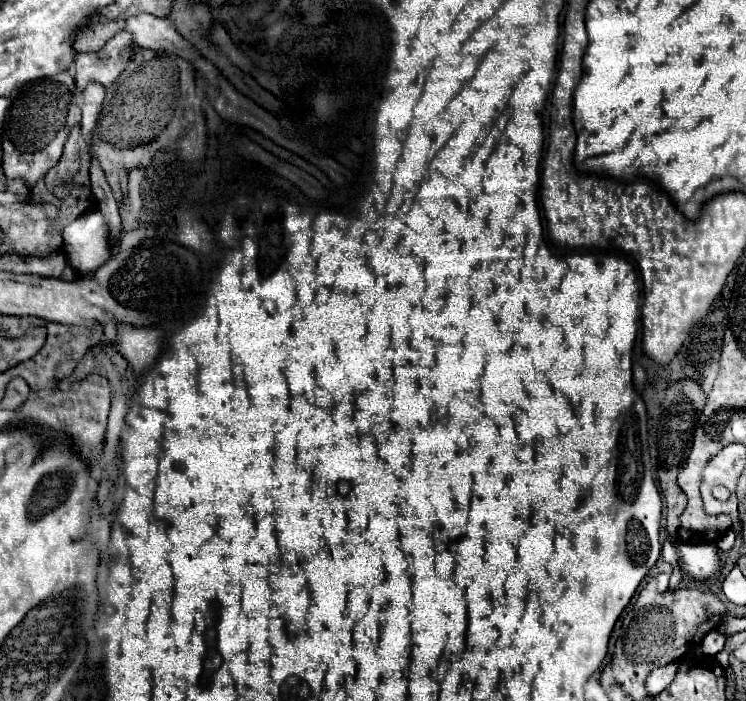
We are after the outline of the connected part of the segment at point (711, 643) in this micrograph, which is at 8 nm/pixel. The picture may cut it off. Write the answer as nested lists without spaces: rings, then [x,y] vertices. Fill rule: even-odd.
[[[712,631],[710,635],[706,635],[704,637],[704,641],[702,641],[702,653],[706,653],[706,655],[716,655],[722,647],[724,647],[724,643],[726,643],[726,639],[724,639],[724,635],[720,635],[718,631]]]

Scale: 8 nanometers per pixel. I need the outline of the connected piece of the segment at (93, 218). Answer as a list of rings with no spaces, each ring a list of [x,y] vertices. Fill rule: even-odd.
[[[98,211],[84,213],[64,229],[62,247],[78,273],[96,271],[110,257],[106,219]]]

